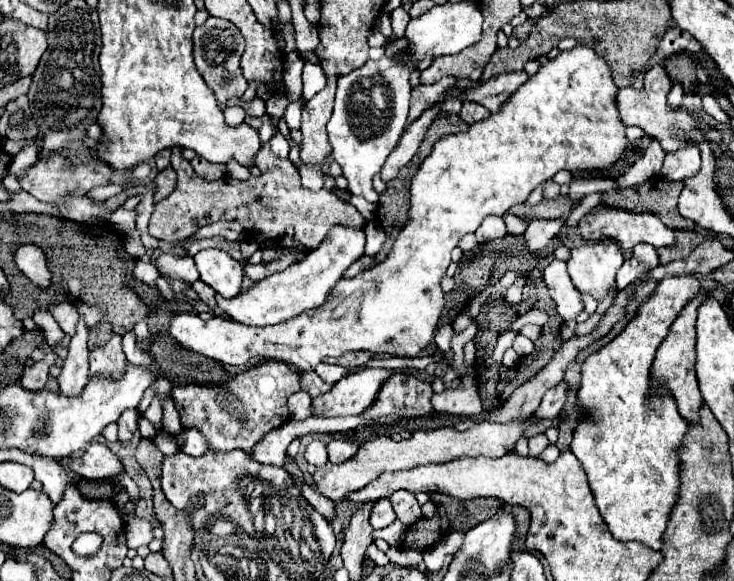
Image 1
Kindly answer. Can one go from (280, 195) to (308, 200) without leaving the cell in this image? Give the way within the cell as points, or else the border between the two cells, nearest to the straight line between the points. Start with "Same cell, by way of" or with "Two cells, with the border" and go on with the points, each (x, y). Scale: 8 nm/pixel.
Same cell, by way of (294, 196)

